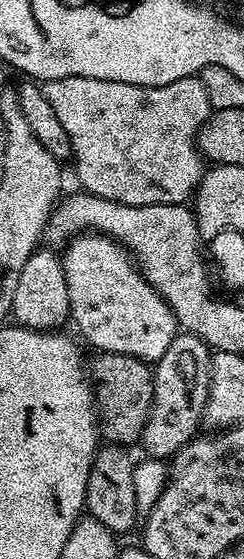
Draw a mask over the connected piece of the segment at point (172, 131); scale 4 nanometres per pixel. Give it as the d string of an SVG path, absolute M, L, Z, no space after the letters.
M77 75L49 80L44 90L48 105L52 105L60 125L64 125L64 133L68 133L72 164L89 194L120 201L124 205L156 205L185 204L197 192L204 174L204 160L198 150L198 130L212 114L208 93L198 77L172 81L159 87L141 87Z

